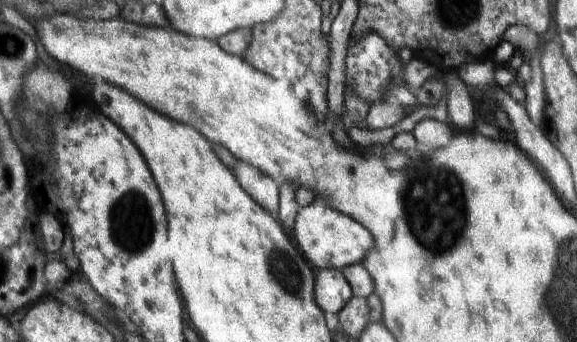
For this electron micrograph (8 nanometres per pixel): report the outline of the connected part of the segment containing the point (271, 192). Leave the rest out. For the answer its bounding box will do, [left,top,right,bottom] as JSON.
[232,161,280,217]

